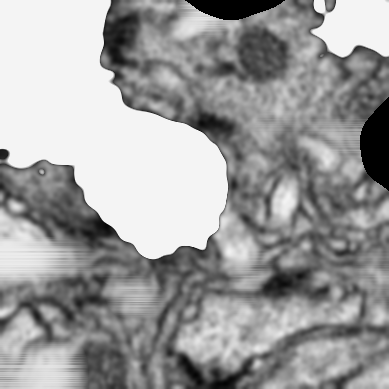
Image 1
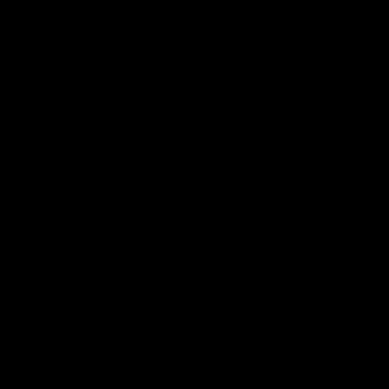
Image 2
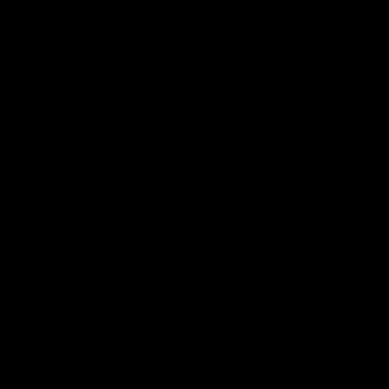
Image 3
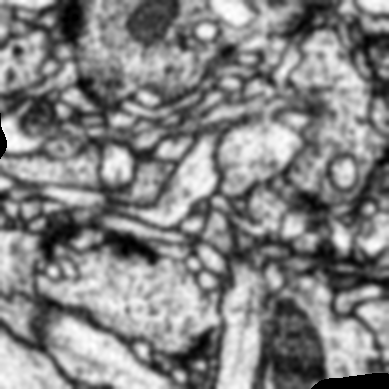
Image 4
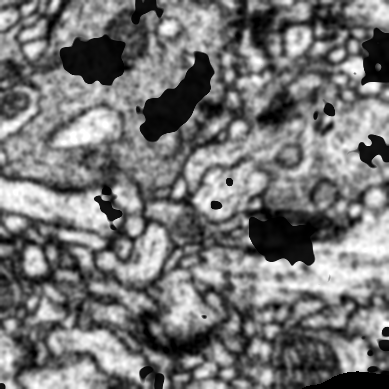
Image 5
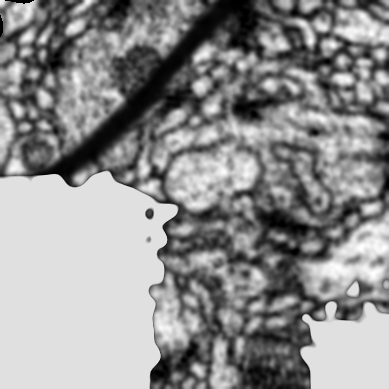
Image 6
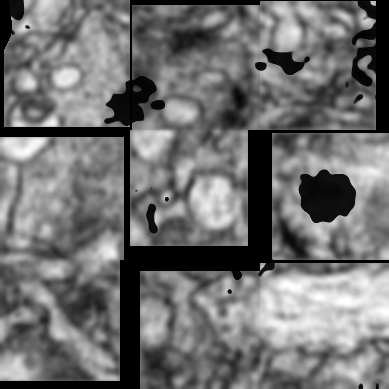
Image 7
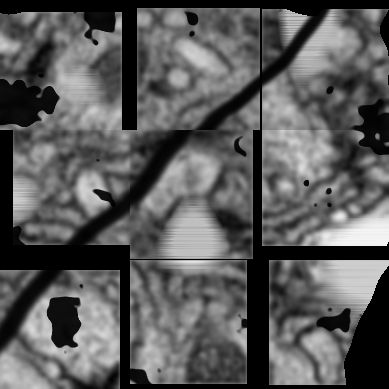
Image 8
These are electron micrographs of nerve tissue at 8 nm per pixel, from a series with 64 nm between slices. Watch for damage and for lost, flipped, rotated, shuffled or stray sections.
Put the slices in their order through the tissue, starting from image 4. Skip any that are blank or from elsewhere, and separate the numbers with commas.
4, 8, 1, 6, 5, 7

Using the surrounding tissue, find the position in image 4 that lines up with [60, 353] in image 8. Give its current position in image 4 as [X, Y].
[148, 328]

